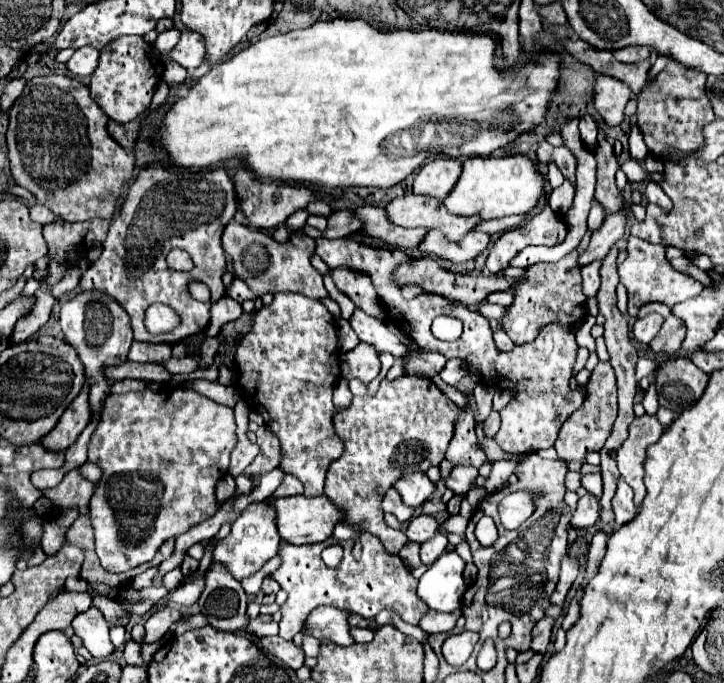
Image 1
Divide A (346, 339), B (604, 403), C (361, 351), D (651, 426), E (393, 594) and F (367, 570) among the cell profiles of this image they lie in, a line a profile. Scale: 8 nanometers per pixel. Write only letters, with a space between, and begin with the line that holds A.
A
B
C
D
E F

